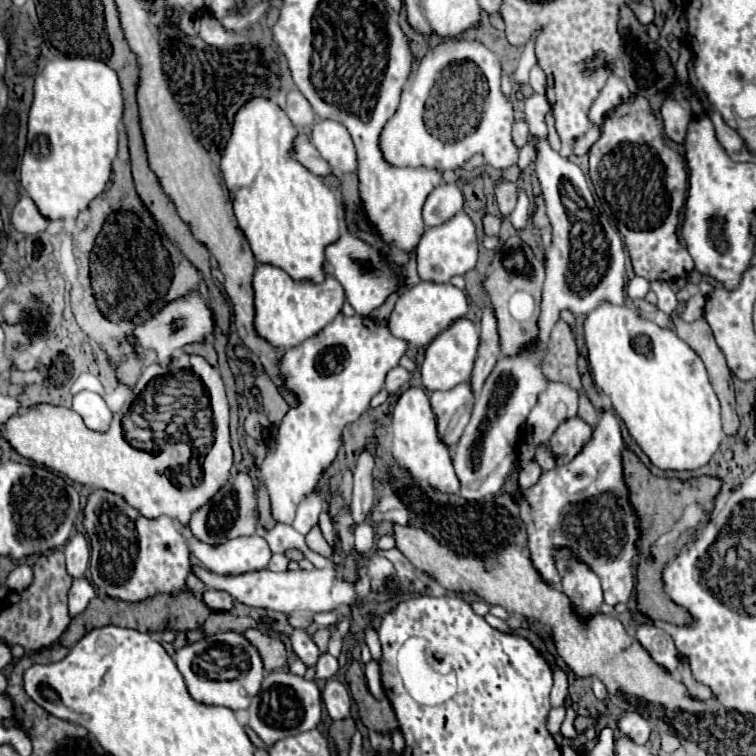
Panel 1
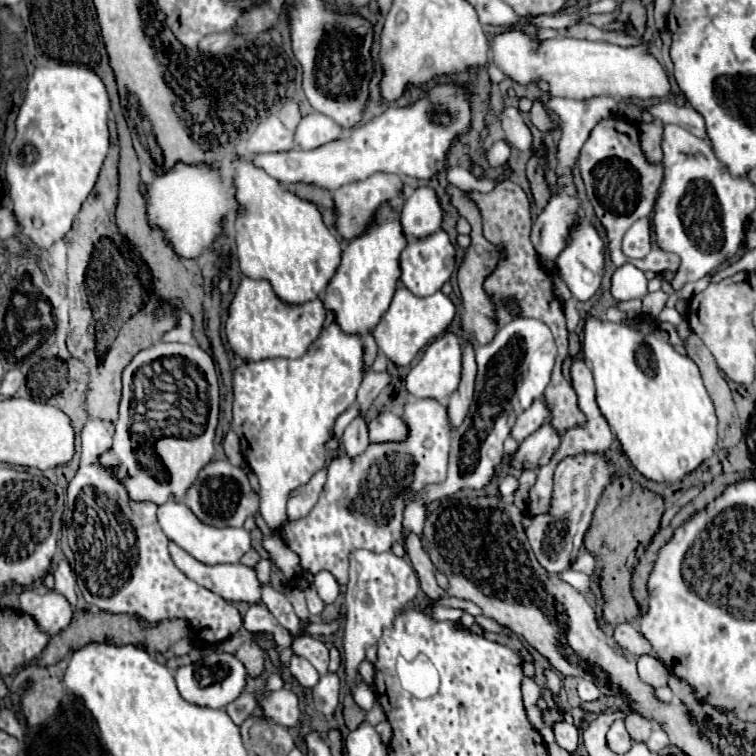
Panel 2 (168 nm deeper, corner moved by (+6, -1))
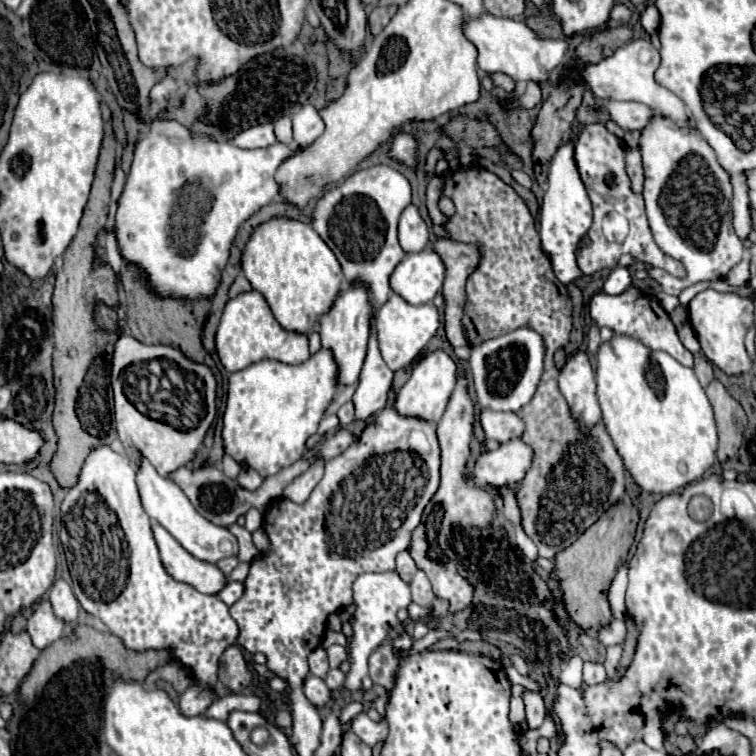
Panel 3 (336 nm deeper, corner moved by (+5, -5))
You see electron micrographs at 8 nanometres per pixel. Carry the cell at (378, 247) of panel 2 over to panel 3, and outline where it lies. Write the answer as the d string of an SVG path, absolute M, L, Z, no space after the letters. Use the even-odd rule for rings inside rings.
M360 285L346 287L344 293L334 301L334 307L330 313L326 313L320 319L320 339L322 339L322 349L332 351L332 357L338 365L338 375L336 383L340 387L354 385L358 381L364 357L366 357L366 345L368 345L368 335L370 335L370 323L372 323L372 307L370 307L370 297L366 295L366 289Z

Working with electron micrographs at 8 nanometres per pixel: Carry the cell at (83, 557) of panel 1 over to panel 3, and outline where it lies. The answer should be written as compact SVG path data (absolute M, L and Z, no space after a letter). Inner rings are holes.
M58 579L50 593L48 593L48 601L52 603L54 615L58 619L62 619L64 623L72 623L78 617L78 599L74 599L74 593L70 589L70 585L64 579Z

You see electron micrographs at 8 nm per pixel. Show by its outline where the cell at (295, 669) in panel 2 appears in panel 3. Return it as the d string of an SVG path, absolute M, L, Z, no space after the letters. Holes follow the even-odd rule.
M306 677L306 683L304 683L304 695L310 699L312 705L316 707L324 707L330 699L332 699L332 691L328 689L328 685L324 683L324 679L320 677Z

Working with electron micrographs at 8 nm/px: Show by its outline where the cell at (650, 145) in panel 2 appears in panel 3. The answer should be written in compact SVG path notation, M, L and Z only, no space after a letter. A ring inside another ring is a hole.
M634 147L626 153L624 163L626 163L626 173L630 177L630 183L632 183L632 191L642 193L642 161L638 155L638 147Z

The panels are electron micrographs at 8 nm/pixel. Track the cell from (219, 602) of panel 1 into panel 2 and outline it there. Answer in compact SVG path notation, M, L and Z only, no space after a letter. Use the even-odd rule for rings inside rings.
M87 417L81 429L81 441L83 441L81 467L67 487L67 507L63 521L69 533L71 549L75 553L75 575L79 579L79 587L85 601L97 605L103 611L133 613L145 619L149 625L159 623L161 619L183 617L189 621L193 631L193 641L197 645L219 643L221 639L235 635L243 623L237 607L219 597L217 593L193 583L175 567L169 555L169 539L157 521L157 505L131 501L121 483L117 483L109 475L109 471L97 465L97 457L111 447L111 433L107 425L97 417Z

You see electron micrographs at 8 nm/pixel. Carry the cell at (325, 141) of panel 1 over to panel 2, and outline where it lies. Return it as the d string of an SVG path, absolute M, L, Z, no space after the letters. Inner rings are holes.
M311 113L301 119L295 131L295 139L297 139L299 149L309 151L309 149L327 145L335 139L343 139L343 129L337 123L333 123L333 119L329 119L327 115Z

